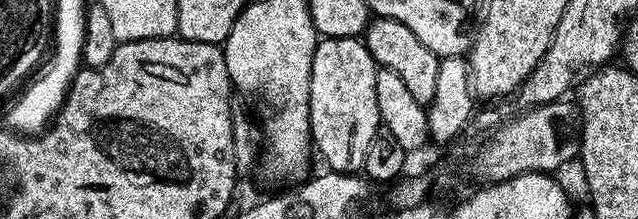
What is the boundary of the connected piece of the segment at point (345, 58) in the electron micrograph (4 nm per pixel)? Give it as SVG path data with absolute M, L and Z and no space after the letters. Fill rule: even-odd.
M322 38L312 56L310 77L310 137L315 151L322 153L335 174L358 174L368 156L372 136L380 129L376 108L376 72L380 69L368 52L365 41L358 38Z

